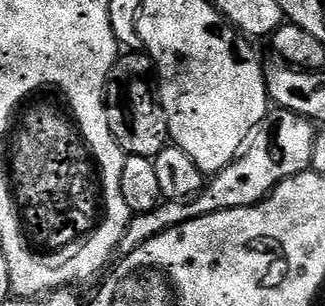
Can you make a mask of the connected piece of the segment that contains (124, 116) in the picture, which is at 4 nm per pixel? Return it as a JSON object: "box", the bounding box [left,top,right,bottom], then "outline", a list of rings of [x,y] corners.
{"box":[105,51,170,158],"outline":[[[125,51],[118,56],[109,80],[105,83],[105,110],[111,135],[130,157],[155,158],[170,144],[167,115],[161,106],[158,86],[155,84],[153,60],[144,51]]]}

